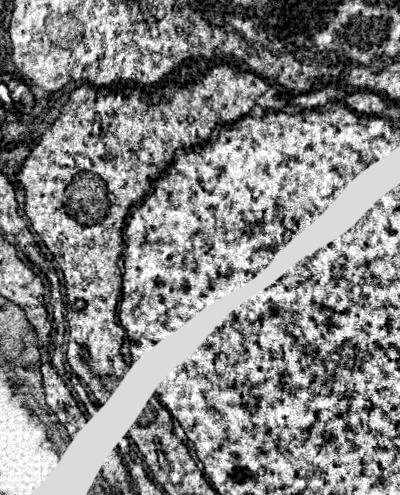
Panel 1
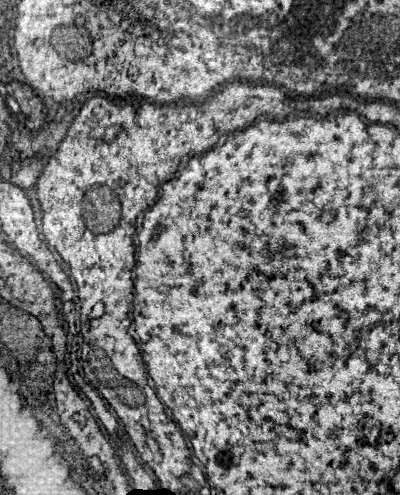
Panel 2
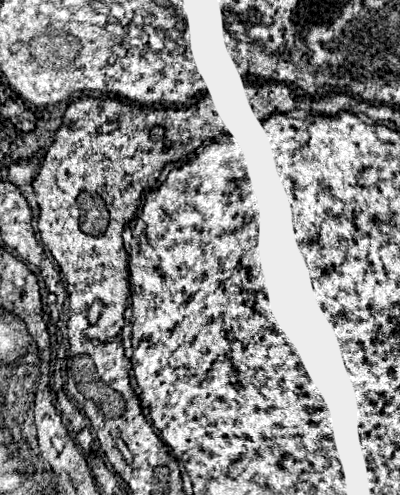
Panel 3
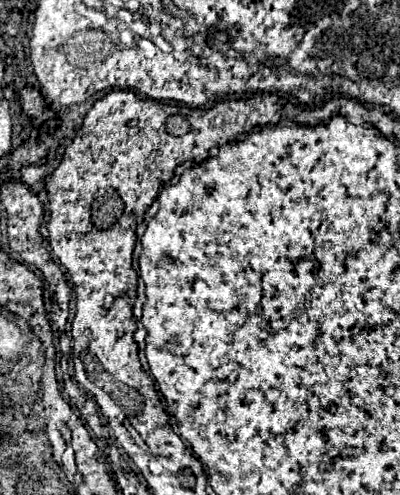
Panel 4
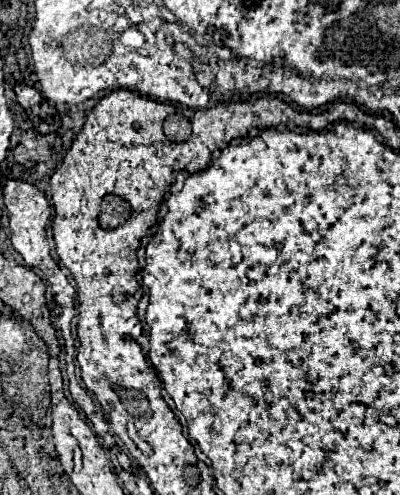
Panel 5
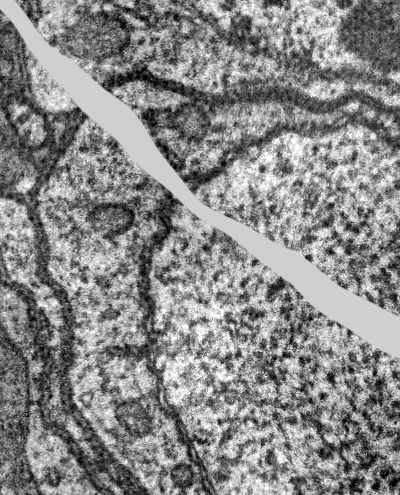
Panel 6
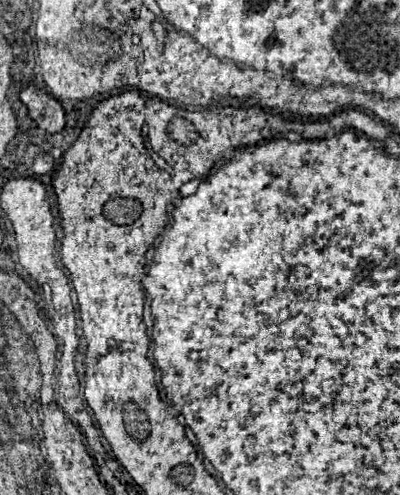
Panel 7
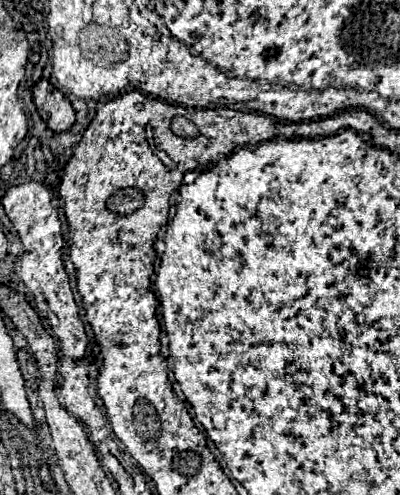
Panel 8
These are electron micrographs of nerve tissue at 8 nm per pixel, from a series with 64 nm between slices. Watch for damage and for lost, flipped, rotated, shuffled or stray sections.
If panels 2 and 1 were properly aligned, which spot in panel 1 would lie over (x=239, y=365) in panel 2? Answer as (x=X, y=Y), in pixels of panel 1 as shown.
(x=251, y=374)

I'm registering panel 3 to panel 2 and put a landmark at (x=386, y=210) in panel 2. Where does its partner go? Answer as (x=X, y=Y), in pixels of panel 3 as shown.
(x=397, y=206)

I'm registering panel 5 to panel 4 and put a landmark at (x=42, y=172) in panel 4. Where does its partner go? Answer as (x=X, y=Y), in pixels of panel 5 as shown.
(x=41, y=171)

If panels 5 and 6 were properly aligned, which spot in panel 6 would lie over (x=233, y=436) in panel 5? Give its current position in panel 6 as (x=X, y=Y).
(x=220, y=438)

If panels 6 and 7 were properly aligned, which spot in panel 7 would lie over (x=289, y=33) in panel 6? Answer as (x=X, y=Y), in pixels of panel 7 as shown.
(x=271, y=46)

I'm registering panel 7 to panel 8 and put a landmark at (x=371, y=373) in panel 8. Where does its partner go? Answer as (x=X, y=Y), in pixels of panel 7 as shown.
(x=370, y=368)

